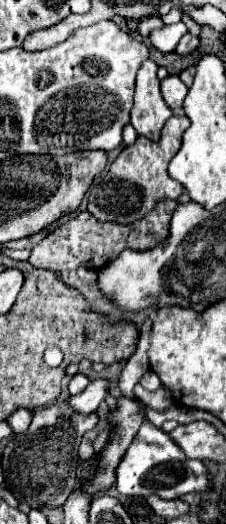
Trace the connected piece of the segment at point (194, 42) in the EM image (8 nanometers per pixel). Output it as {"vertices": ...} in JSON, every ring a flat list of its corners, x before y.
{"vertices":[[186,34,186,36,180,40,180,44,178,44,176,52,178,52,178,54,190,54,190,52,194,52,194,50,198,48,198,44,200,44,200,40,198,40,196,36]]}

